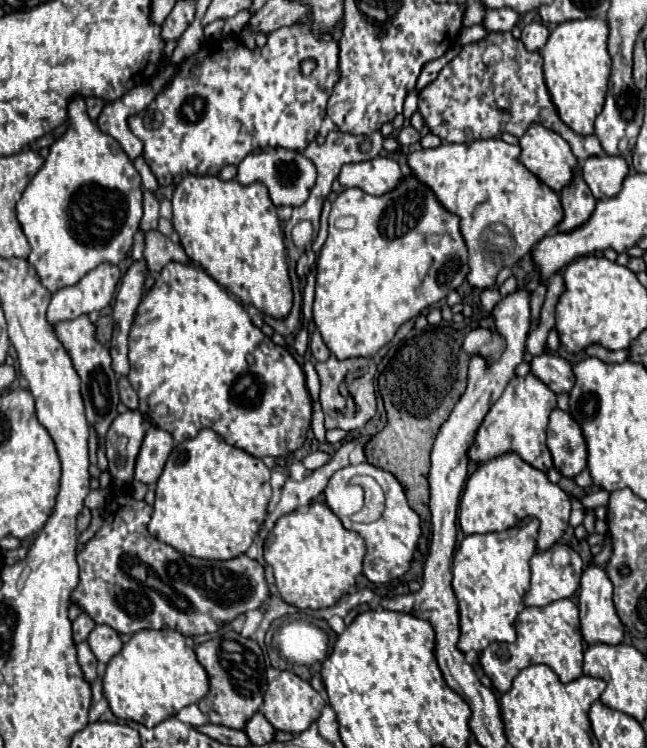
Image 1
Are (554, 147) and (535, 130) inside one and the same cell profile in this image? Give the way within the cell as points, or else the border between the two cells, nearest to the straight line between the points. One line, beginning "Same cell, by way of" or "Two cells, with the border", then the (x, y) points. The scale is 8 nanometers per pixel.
Same cell, by way of (546, 137)

